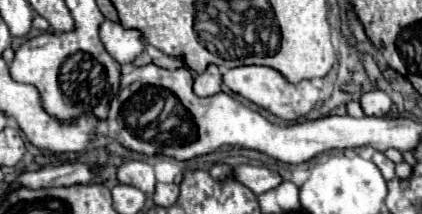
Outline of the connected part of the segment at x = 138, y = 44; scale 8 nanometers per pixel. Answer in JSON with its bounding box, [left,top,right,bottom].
[100,21,144,65]

